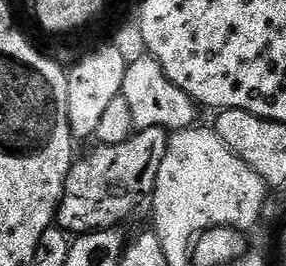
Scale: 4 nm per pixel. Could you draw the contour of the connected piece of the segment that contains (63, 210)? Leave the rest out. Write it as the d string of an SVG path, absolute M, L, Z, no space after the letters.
M161 127L137 131L119 145L94 146L90 155L74 162L65 178L63 199L57 206L56 226L80 237L90 231L116 228L141 202L148 200L159 177L159 165L169 148L170 132Z

